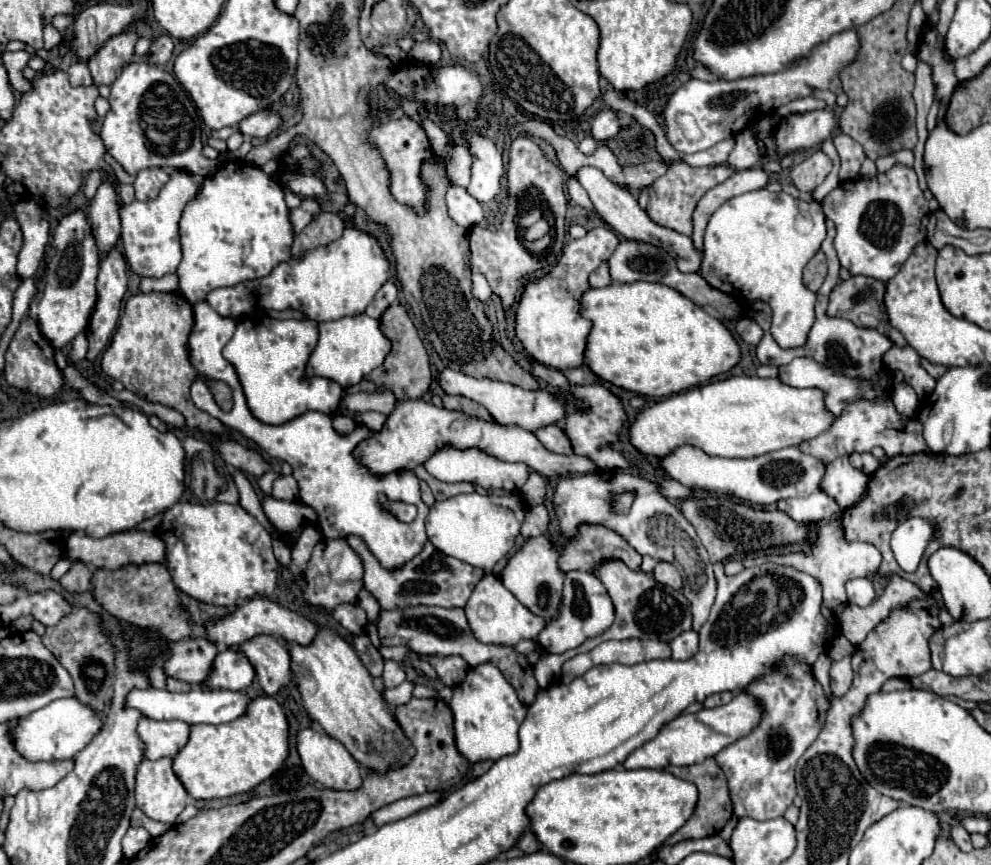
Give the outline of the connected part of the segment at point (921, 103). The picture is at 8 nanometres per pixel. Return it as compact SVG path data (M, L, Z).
M918 61L918 69L916 69L914 103L916 103L916 109L918 109L918 117L916 117L918 145L914 149L914 155L916 155L914 171L918 175L920 187L924 191L926 189L926 179L924 179L924 167L922 167L922 153L924 153L924 141L928 137L928 131L926 131L926 115L928 115L932 103L934 103L934 81L932 81L932 67L928 63L922 63L922 61Z

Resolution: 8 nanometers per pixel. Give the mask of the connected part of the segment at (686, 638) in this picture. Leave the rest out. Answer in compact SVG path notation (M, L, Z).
M684 631L682 635L678 635L670 643L670 649L672 649L672 659L684 661L684 659L694 657L698 651L698 633L696 631Z

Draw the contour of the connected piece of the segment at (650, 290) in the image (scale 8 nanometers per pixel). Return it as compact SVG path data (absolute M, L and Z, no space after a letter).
M636 281L590 289L582 297L580 313L594 323L586 345L586 361L590 369L598 377L646 397L668 397L702 385L720 373L728 373L740 361L740 347L732 333L716 317L710 317L688 297L662 283Z

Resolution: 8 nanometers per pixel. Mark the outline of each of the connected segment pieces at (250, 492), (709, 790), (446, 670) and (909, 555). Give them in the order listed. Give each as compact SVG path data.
M234 471L234 481L236 481L236 487L238 487L238 491L240 491L240 505L242 505L250 515L254 515L254 517L272 533L272 529L270 529L270 525L268 525L268 519L266 519L266 515L264 515L264 511L262 511L260 499L258 499L256 491L252 489L250 481L248 481L240 471Z
M710 757L700 765L668 767L666 771L670 771L672 775L676 775L680 779L696 783L700 797L698 797L698 805L696 805L694 815L688 819L688 823L682 829L678 829L672 837L668 837L668 841L664 845L674 845L674 843L680 843L680 841L686 841L686 839L702 839L702 837L710 837L710 835L720 833L722 827L726 825L726 821L732 817L732 801L730 801L730 795L728 795L726 777L722 773L722 769L716 765L716 761Z
M418 655L420 659L428 661L440 681L448 687L456 687L464 677L466 677L466 671L468 671L468 663L464 659L458 659L458 655L450 655L450 657L440 657L440 655Z
M908 519L894 531L892 551L898 565L904 571L908 573L916 571L920 557L932 535L934 535L934 527L924 519Z

